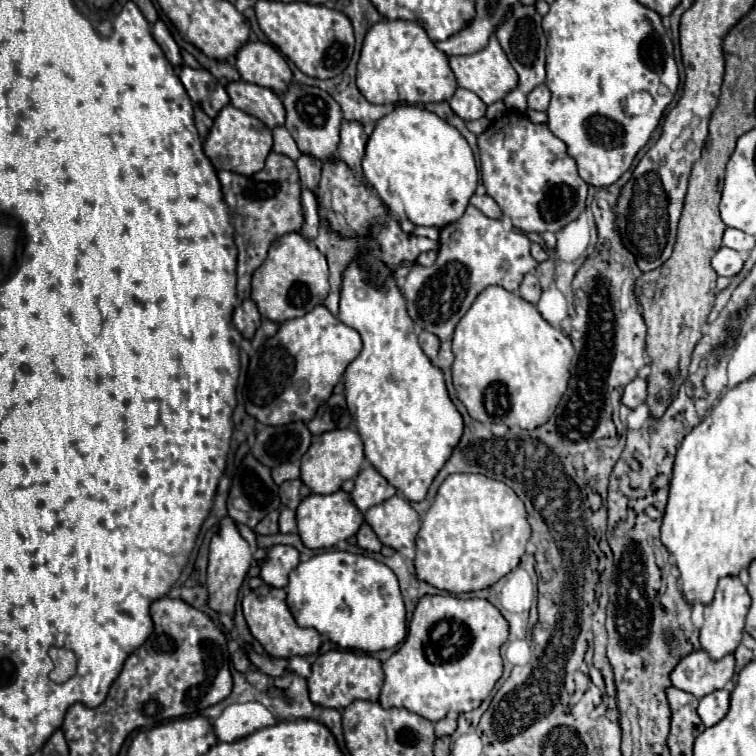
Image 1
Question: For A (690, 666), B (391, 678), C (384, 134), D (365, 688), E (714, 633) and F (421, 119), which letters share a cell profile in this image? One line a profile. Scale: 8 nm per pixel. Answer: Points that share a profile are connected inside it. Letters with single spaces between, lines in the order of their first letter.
A
B
C F
D
E

